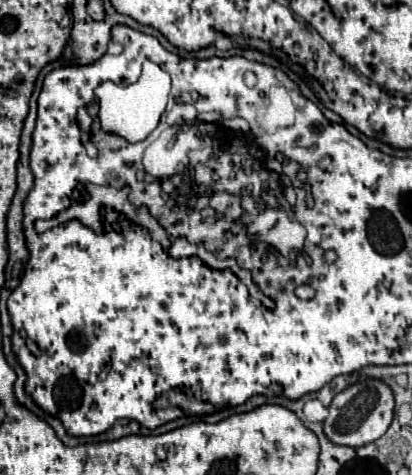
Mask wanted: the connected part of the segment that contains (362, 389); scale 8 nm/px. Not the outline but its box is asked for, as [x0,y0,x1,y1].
[323,379,393,445]

